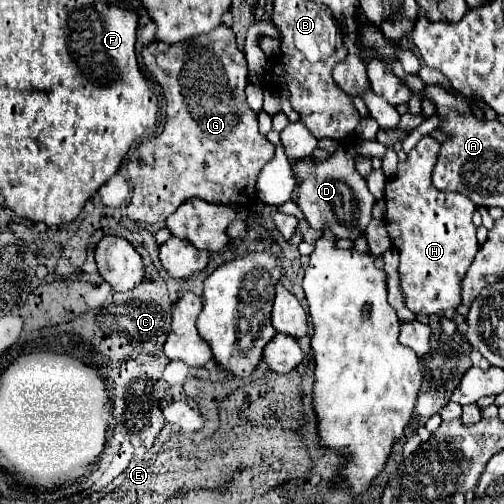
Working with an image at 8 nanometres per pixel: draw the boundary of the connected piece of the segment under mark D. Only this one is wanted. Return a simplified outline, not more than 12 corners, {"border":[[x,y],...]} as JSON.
{"border":[[355,151],[293,165],[295,203],[313,229],[351,241],[375,197]]}

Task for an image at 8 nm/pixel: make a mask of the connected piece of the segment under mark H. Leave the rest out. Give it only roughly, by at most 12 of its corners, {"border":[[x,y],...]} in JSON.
{"border":[[421,137],[385,185],[413,313],[461,305],[477,205],[431,183]]}

